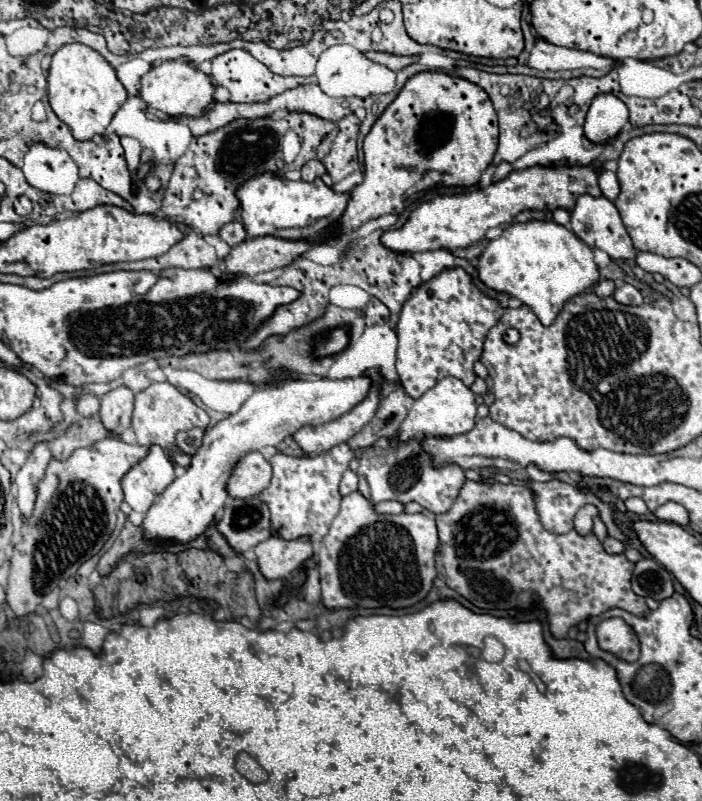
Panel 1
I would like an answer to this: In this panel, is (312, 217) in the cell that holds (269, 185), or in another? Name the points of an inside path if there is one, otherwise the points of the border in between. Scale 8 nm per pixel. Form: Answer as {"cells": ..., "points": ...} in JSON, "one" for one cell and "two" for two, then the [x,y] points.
{"cells":"one","points":[[288,204],[302,206],[314,212]]}

